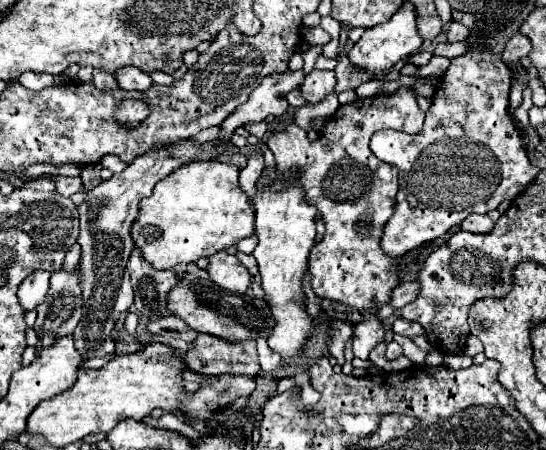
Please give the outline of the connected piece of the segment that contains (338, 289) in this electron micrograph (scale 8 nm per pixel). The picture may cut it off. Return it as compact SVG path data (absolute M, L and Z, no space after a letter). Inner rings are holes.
M401 86L387 96L381 94L381 96L363 98L363 100L359 98L351 104L339 106L337 112L331 116L331 120L327 120L325 126L319 130L317 140L309 140L307 132L299 128L297 124L289 124L283 132L269 136L267 146L275 154L277 172L279 172L279 178L275 180L275 184L283 188L283 184L291 182L291 178L285 180L285 174L291 172L291 168L299 170L299 182L305 190L305 200L307 204L313 204L317 208L327 228L325 238L313 246L309 256L311 286L319 298L337 300L341 304L347 304L359 310L373 308L373 306L377 308L389 302L391 290L397 286L397 270L395 270L397 260L383 254L383 250L379 248L379 240L381 240L385 222L393 214L395 194L399 190L399 182L397 182L399 170L385 162L379 162L379 158L369 150L369 140L377 130L385 130L385 128L417 134L421 132L423 122L425 122L425 112L417 104L415 90L411 86Z

